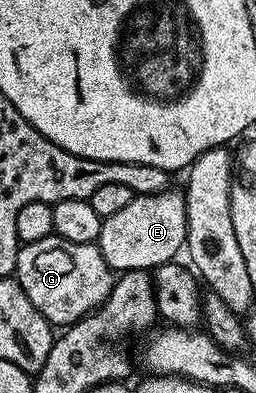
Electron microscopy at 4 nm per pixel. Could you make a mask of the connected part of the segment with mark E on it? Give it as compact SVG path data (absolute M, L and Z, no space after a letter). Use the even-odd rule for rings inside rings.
M168 188L156 194L137 194L121 212L103 219L103 227L99 233L98 248L101 256L111 265L112 271L125 270L154 271L155 267L163 266L176 257L175 254L184 249L187 240L187 205L180 191Z

